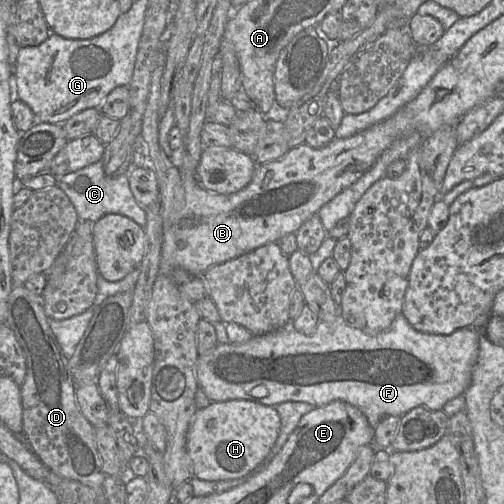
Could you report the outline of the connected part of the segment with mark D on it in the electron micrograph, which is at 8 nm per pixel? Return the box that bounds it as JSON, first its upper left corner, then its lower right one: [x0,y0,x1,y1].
[5,285,106,488]

